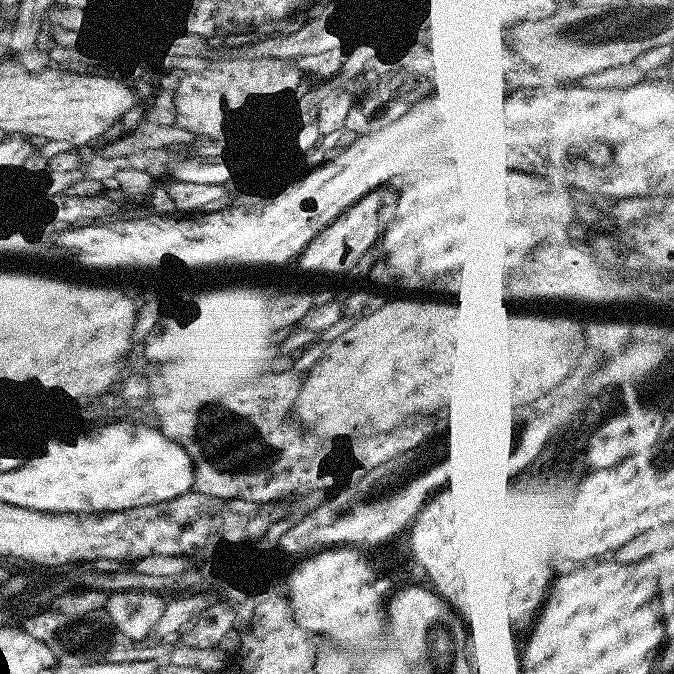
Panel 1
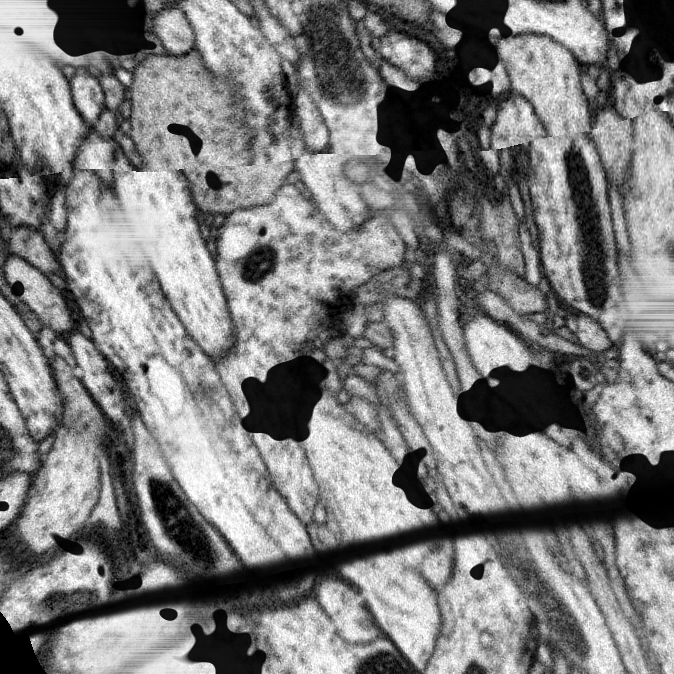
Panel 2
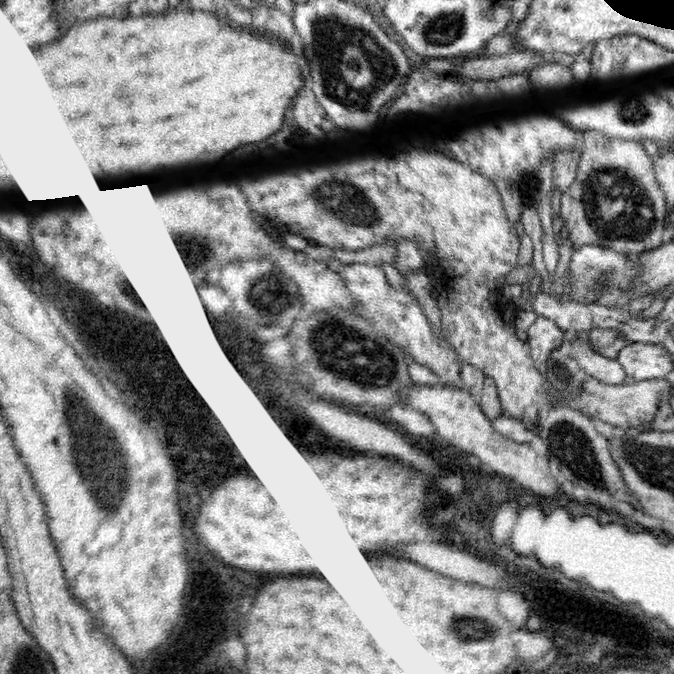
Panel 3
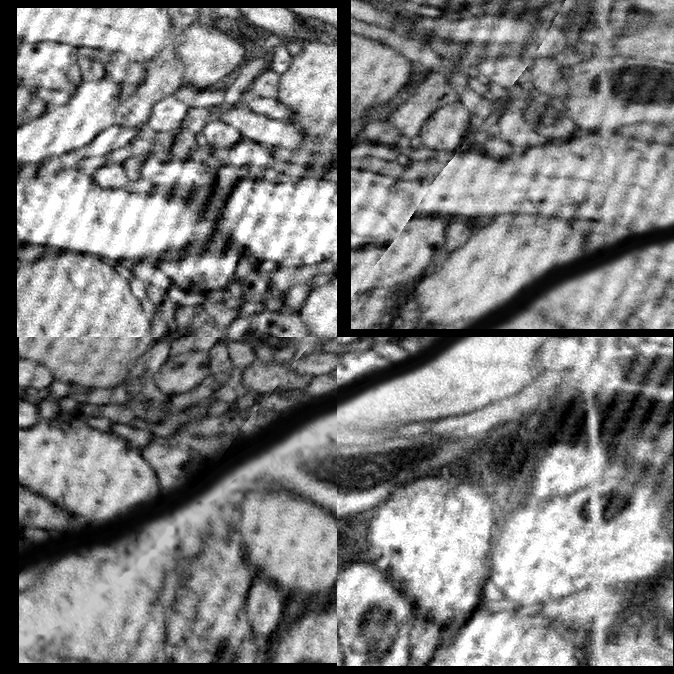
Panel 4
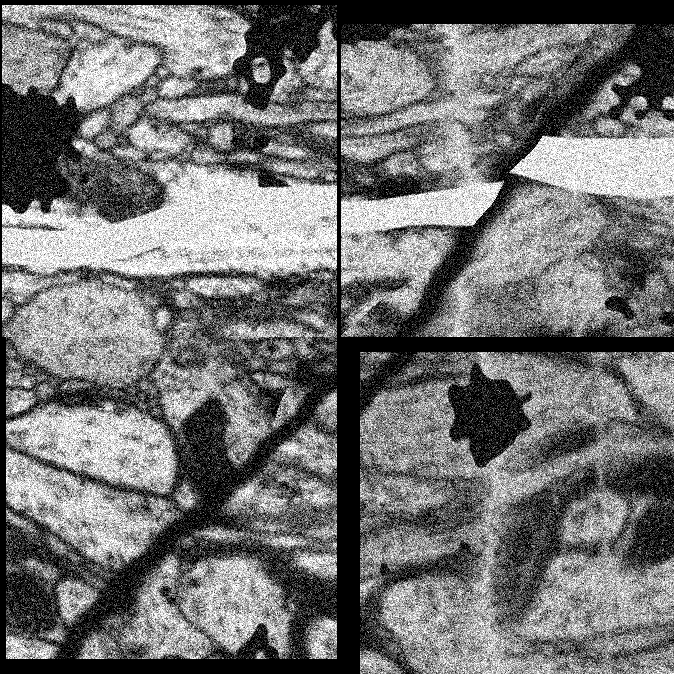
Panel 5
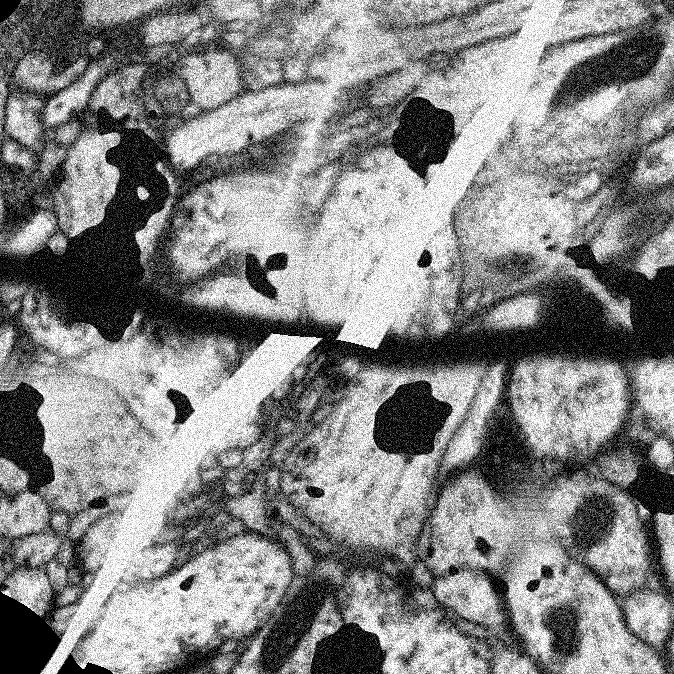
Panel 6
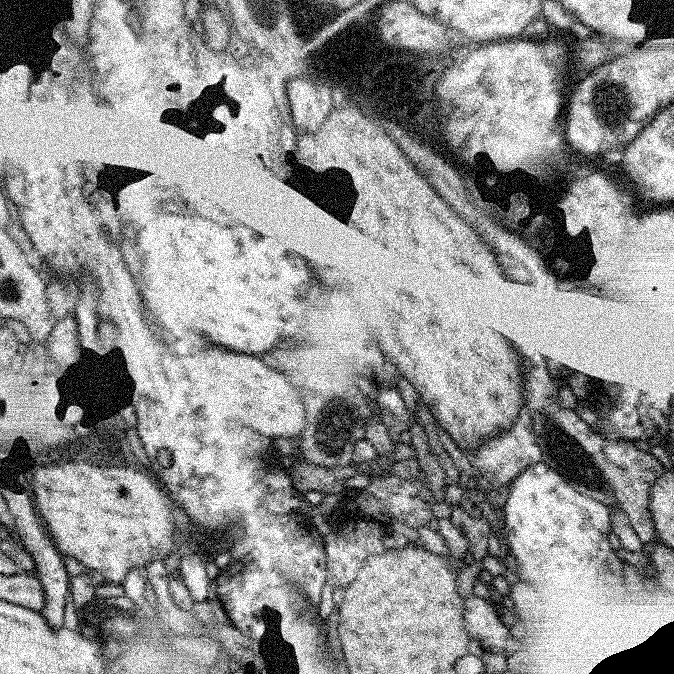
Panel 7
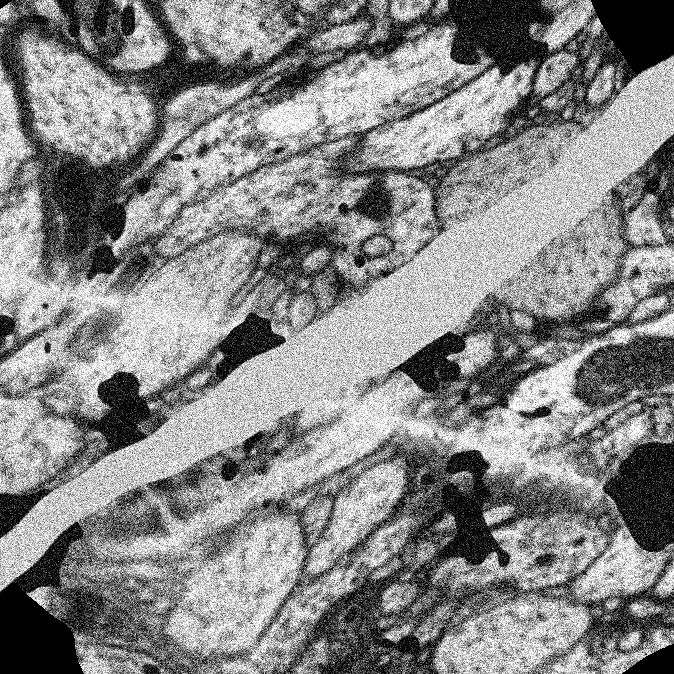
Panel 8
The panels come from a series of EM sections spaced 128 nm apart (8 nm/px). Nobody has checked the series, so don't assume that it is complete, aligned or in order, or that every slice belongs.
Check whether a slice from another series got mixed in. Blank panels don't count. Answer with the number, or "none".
3

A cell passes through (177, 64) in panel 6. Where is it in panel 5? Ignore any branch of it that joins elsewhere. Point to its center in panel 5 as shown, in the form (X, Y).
(442, 155)

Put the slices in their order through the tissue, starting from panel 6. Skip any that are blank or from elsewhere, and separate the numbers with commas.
6, 7, 4, 1, 5, 8, 2

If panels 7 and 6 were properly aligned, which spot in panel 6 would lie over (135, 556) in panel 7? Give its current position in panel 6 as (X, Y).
(83, 212)

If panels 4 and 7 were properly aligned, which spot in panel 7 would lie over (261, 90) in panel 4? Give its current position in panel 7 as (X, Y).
(122, 577)

